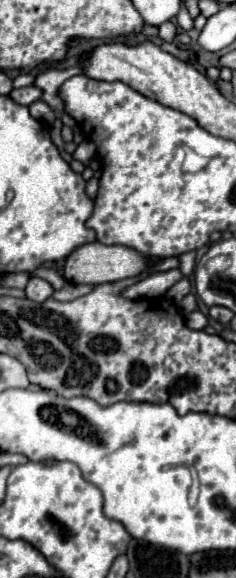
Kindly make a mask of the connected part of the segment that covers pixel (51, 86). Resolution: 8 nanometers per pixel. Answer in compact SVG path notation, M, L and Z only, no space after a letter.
M75 66L66 68L66 70L56 70L56 68L52 68L52 70L46 70L46 72L42 72L40 76L36 76L36 86L42 88L42 92L44 92L42 100L44 100L54 112L60 114L60 112L64 110L64 104L58 100L58 88L60 88L68 78L72 78L81 73L82 68Z

